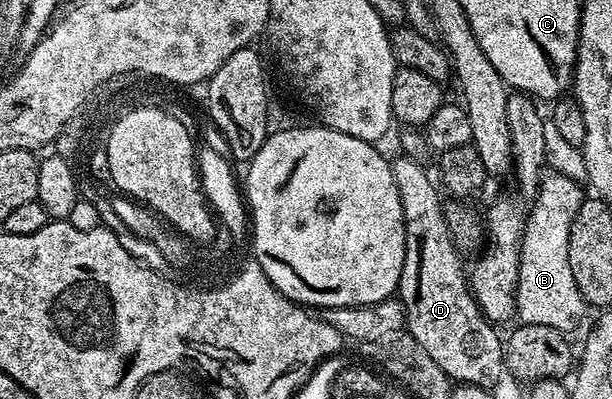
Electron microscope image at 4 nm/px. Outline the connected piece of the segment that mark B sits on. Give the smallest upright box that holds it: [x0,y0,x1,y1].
[516,172,587,333]

